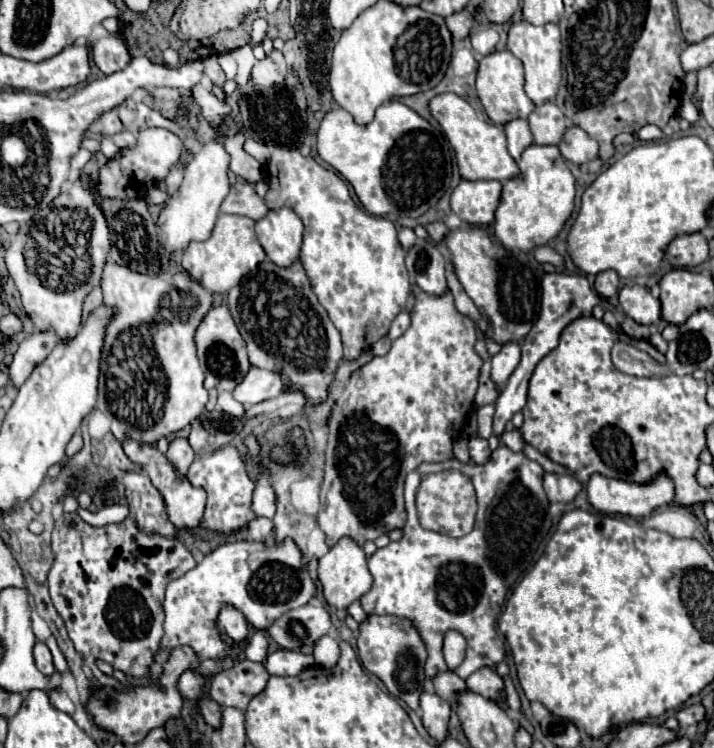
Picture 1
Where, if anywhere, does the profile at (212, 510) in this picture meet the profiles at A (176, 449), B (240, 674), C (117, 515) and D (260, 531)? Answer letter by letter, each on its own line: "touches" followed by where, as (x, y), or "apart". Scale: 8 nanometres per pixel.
A: touches (190, 465)
B: apart
C: apart
D: touches (247, 522)

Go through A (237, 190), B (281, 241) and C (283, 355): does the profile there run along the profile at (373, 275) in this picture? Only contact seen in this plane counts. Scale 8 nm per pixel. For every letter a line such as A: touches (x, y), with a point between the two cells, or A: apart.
A: touches (265, 204)
B: touches (301, 223)
C: touches (323, 307)

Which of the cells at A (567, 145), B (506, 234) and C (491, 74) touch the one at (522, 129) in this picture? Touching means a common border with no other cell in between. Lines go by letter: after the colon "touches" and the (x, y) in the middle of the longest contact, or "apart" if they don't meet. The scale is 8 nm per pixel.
A: apart
B: touches (523, 151)
C: touches (515, 118)

